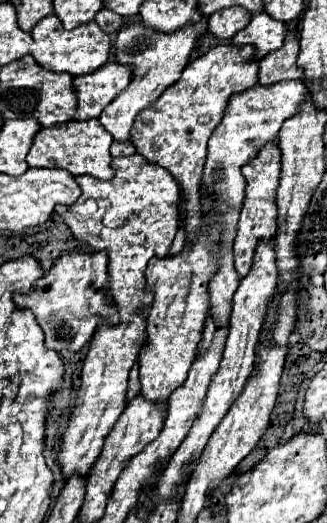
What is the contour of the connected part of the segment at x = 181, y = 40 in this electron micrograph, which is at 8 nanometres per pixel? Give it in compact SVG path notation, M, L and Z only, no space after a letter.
M207 17L205 21L201 21L201 25L189 25L185 29L181 29L181 33L153 33L153 29L145 29L143 23L127 23L115 41L115 59L119 63L129 63L133 65L133 81L129 85L129 89L125 89L121 95L117 95L113 99L113 103L107 105L107 109L101 113L99 121L101 125L113 135L115 141L131 141L131 129L133 123L137 119L137 115L149 107L153 101L159 99L159 95L173 85L179 77L181 71L187 65L187 59L191 55L191 49L197 41L197 37L201 33L205 33L207 29Z

